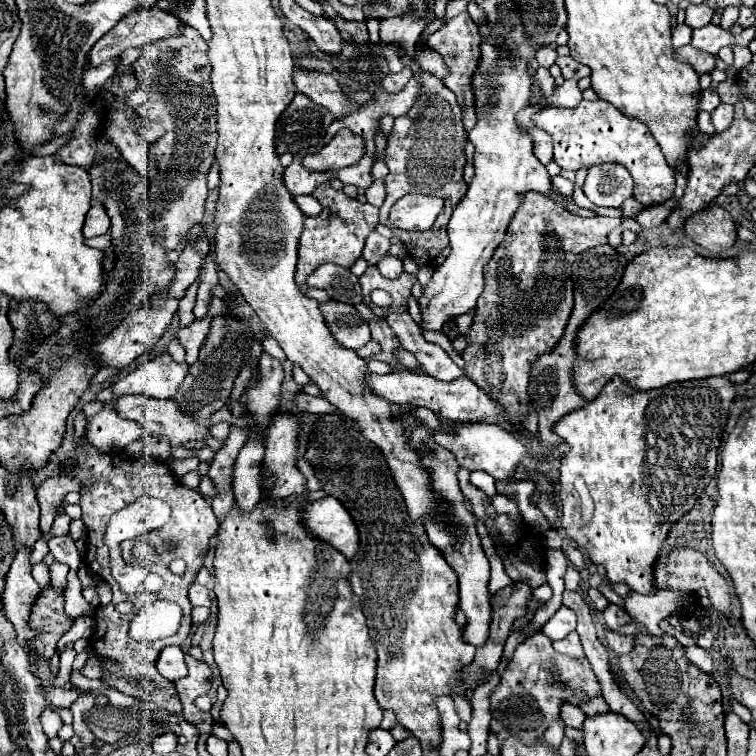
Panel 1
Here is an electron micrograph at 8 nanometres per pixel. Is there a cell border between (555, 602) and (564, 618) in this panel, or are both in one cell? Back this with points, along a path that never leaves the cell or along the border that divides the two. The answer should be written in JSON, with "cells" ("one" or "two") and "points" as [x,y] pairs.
{"cells":"two","points":[[540,630],[541,627],[556,613],[556,610],[558,610],[558,608],[560,608],[560,606],[563,605]]}

